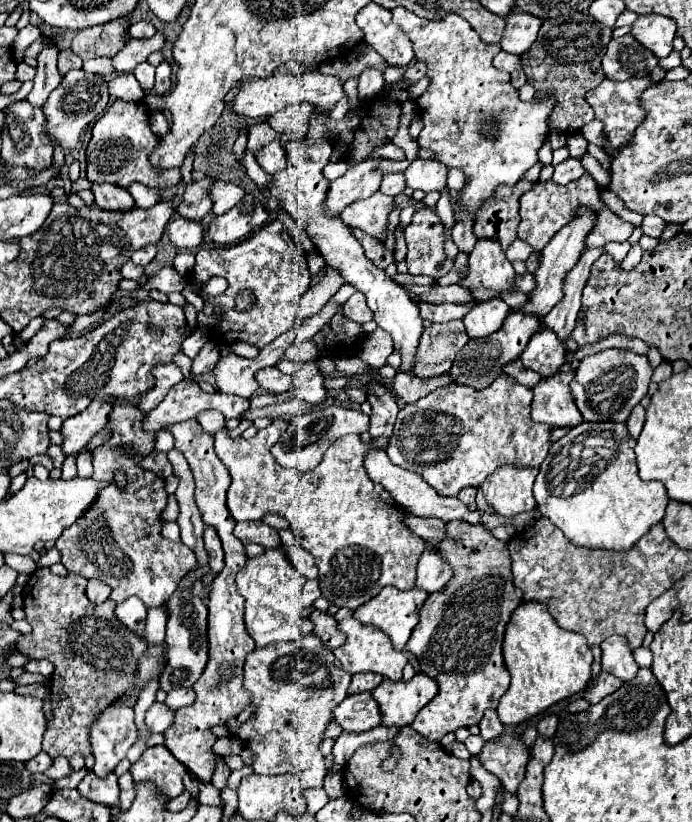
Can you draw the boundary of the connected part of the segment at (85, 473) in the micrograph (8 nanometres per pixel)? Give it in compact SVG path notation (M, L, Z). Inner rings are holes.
M80 453L76 463L78 463L78 477L92 477L92 453Z

